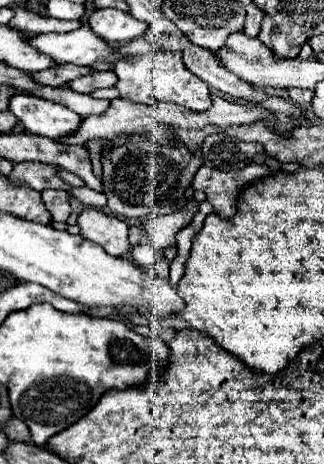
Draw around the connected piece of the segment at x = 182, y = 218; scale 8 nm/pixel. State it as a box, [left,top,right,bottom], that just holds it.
[143,199,199,251]

